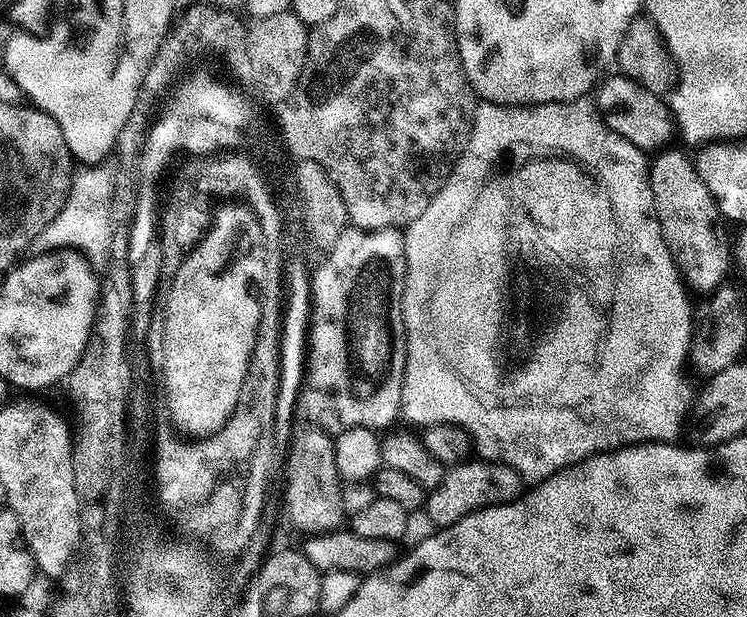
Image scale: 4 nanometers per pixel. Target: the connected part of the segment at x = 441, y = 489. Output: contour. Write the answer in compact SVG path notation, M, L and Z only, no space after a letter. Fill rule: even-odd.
M472 458L445 471L440 483L427 493L426 513L436 523L437 529L448 528L469 516L471 512L479 512L481 508L489 508L495 504L509 504L511 500L518 499L522 494L520 487L520 473L514 469L507 468L504 464Z

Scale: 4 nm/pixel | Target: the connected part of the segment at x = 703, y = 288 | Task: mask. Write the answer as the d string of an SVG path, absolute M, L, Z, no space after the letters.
M669 146L651 157L648 185L652 187L652 201L662 238L685 285L693 293L715 292L725 283L728 264L730 268L730 244L724 241L724 232L720 229L721 214L695 163L689 157L687 160L676 146Z

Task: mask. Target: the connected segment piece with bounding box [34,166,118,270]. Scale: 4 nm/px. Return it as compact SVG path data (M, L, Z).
M84 166L77 169L72 176L70 190L62 210L54 217L45 228L37 234L34 241L35 247L40 250L60 250L68 247L78 251L88 259L93 269L101 270L109 258L114 240L114 226L112 224L112 200L114 190L118 188L118 181L115 171L104 168L105 166Z

